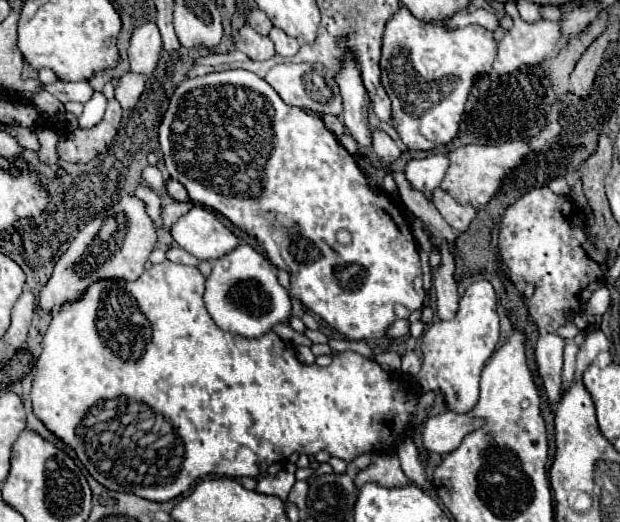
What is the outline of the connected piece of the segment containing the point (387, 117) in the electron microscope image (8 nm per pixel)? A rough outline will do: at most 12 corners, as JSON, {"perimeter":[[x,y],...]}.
{"perimeter":[[383,87],[373,97],[379,121],[391,123],[391,101]]}

